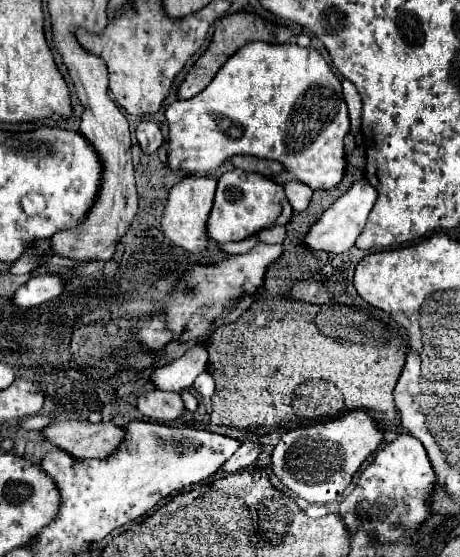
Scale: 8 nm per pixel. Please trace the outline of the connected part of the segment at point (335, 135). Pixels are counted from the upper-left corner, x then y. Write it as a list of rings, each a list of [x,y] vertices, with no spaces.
[[[248,43],[222,65],[202,93],[186,101],[174,101],[166,107],[164,115],[170,125],[168,163],[174,171],[208,175],[232,155],[254,155],[282,163],[288,173],[314,191],[336,187],[346,173],[344,137],[350,131],[348,107],[338,77],[312,47],[300,47],[296,43]]]

